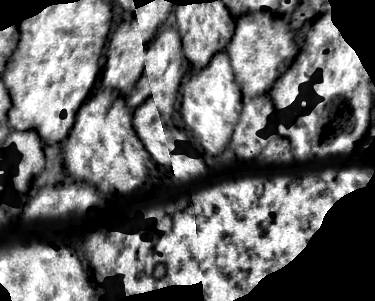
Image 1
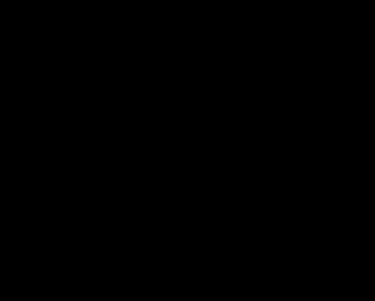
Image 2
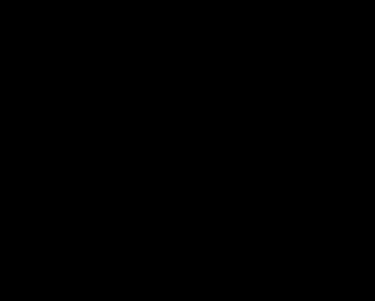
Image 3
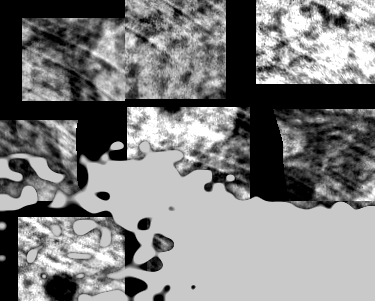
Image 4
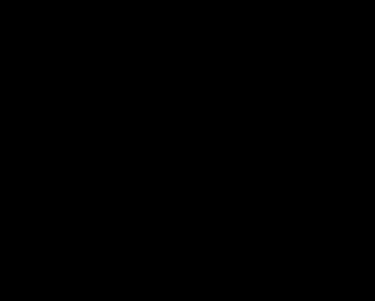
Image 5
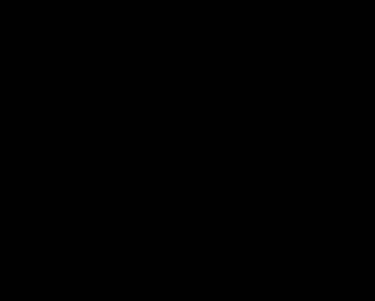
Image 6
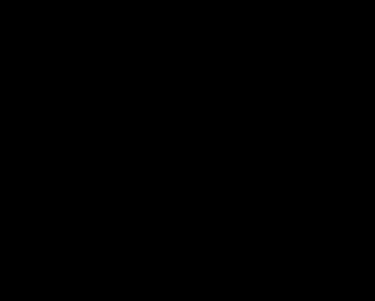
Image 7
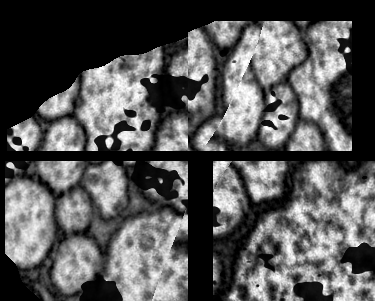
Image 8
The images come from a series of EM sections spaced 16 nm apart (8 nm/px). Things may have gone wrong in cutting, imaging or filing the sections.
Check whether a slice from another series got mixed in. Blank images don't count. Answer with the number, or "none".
4

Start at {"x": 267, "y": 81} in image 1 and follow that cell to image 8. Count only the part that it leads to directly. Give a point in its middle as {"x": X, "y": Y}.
{"x": 272, "y": 42}

